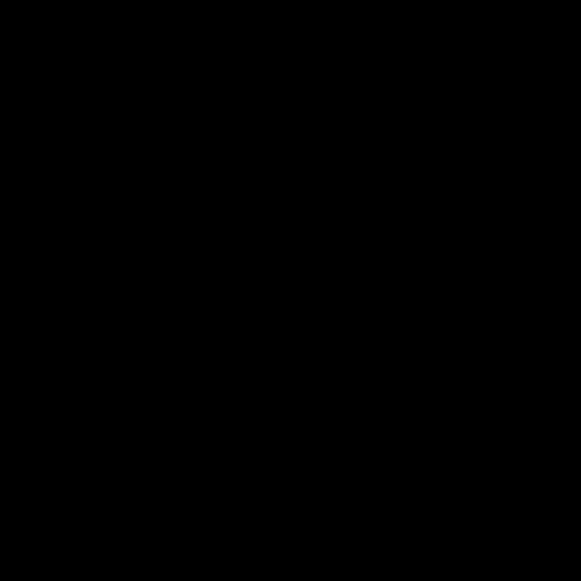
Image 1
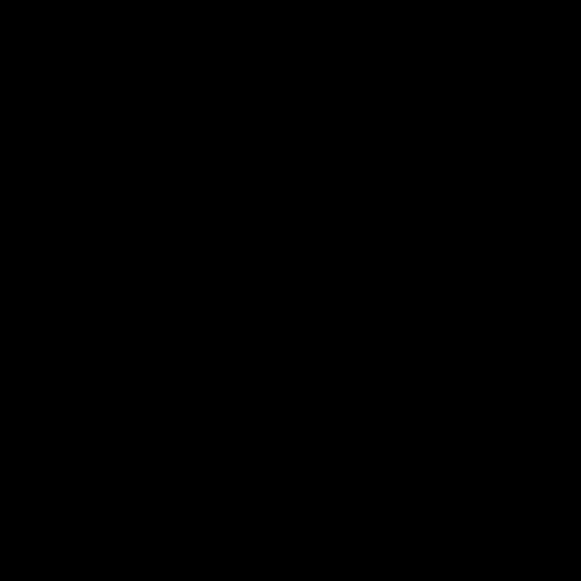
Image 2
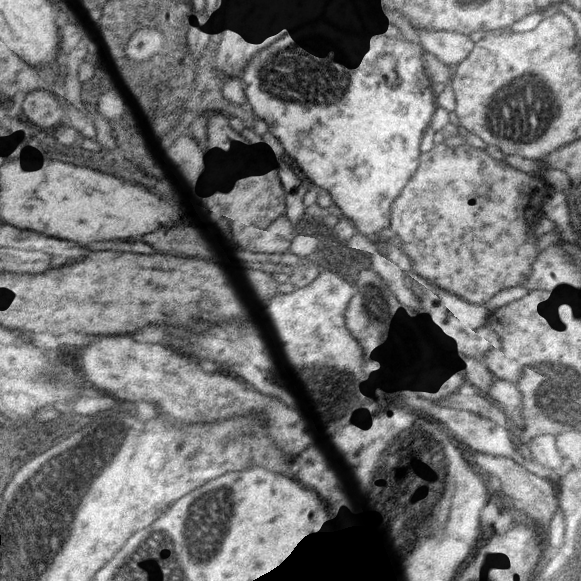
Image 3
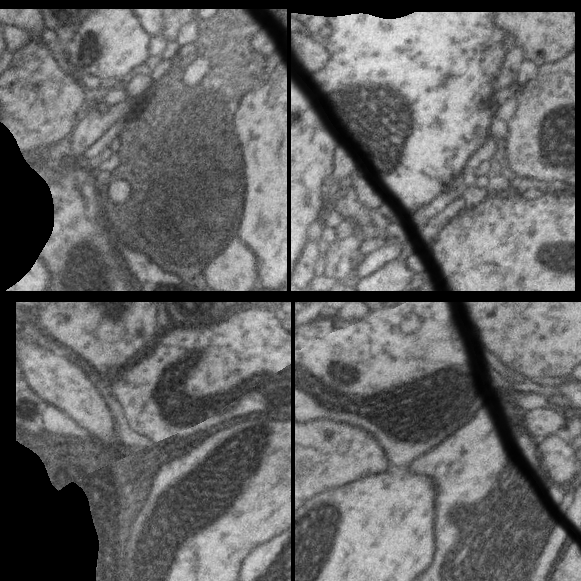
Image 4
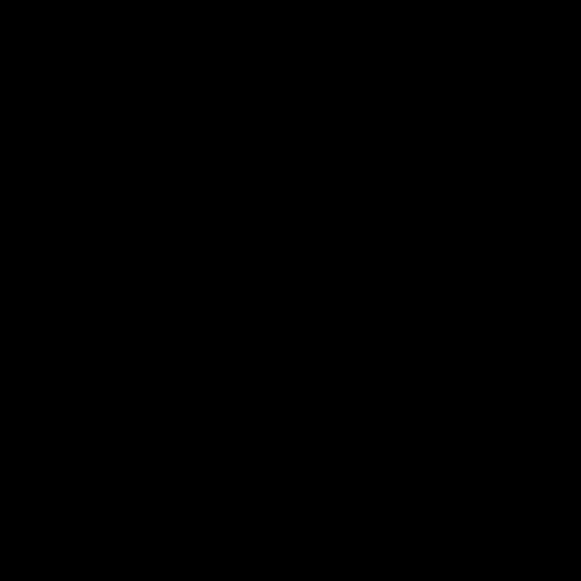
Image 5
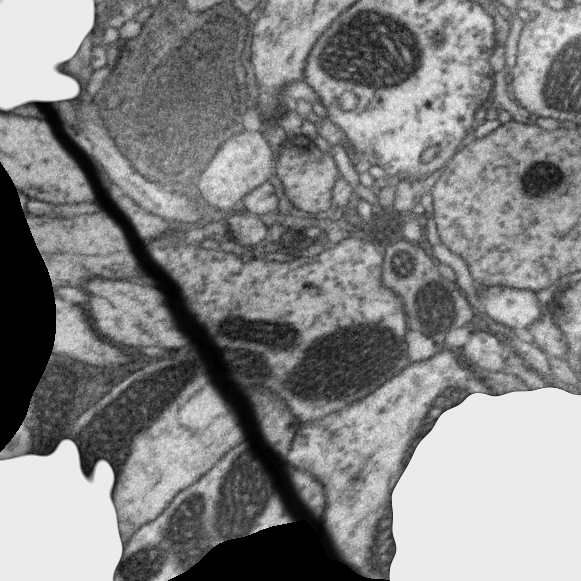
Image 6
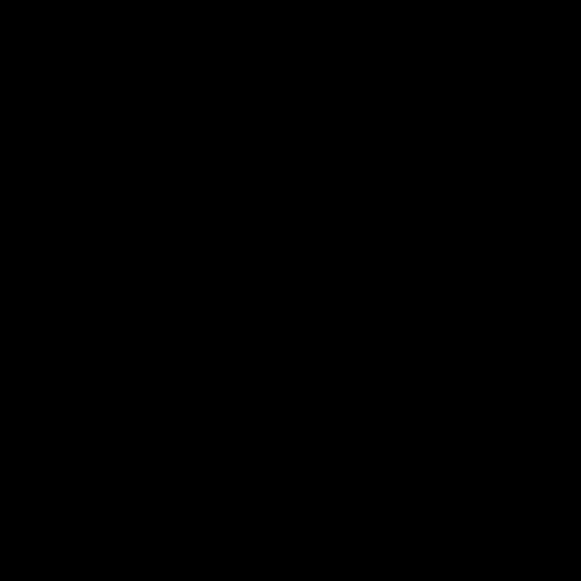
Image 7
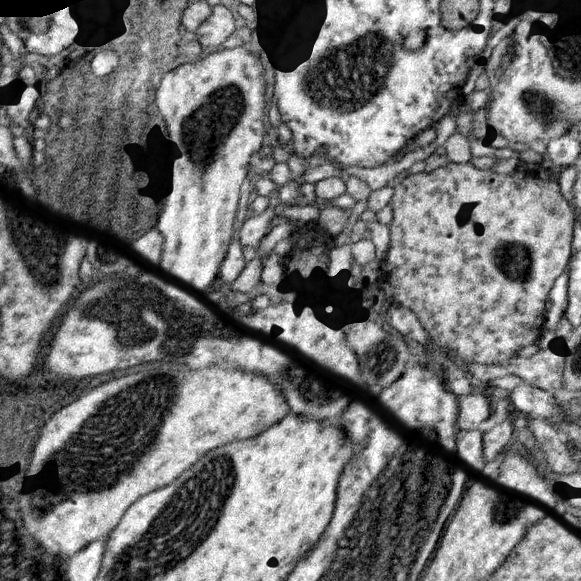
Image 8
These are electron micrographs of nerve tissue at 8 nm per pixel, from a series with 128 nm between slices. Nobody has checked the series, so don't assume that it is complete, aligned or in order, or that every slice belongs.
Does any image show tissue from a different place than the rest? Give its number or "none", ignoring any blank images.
none

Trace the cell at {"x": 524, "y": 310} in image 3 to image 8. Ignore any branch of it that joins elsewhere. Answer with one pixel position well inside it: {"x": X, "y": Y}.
{"x": 545, "y": 370}

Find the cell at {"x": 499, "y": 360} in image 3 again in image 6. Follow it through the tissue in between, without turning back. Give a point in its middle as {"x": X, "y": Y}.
{"x": 546, "y": 336}

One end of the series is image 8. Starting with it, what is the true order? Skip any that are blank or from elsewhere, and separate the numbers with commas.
8, 4, 6, 3

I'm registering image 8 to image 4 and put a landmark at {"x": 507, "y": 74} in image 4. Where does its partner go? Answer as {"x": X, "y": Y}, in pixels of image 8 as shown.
{"x": 475, "y": 40}

